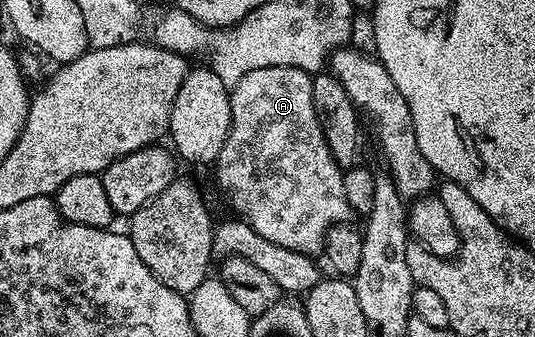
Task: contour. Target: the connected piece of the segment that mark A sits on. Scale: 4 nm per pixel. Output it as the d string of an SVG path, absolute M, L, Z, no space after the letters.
M263 66L263 70L243 74L229 93L231 126L215 161L217 184L225 191L236 215L263 234L267 242L279 242L279 246L310 258L324 249L325 235L334 226L350 223L354 215L347 194L343 194L343 170L327 146L315 114L315 102L311 102L312 85L313 76L295 66Z

